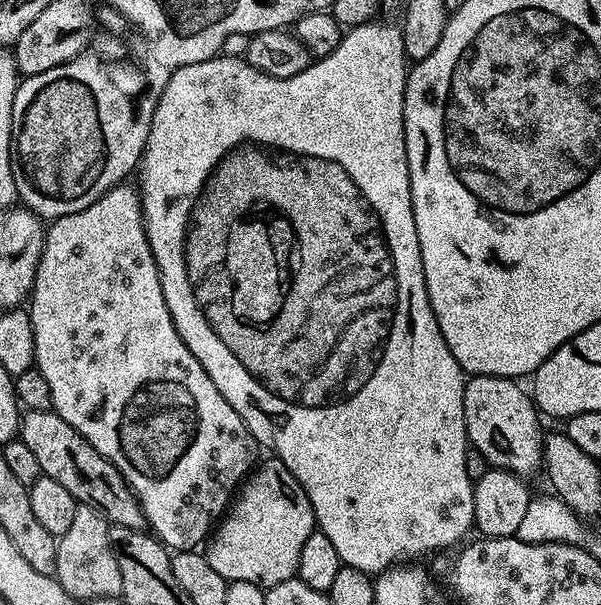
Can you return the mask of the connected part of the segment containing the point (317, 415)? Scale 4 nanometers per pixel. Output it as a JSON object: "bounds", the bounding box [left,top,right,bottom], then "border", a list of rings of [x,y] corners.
{"bounds":[140,21,474,576],"border":[[[382,21],[366,22],[362,26],[347,29],[338,42],[338,46],[327,58],[311,61],[310,67],[296,76],[288,76],[287,78],[268,76],[264,72],[252,68],[252,64],[248,64],[245,57],[215,56],[200,64],[181,66],[180,69],[171,73],[170,79],[166,81],[165,86],[161,87],[146,140],[146,148],[142,152],[140,163],[142,221],[146,224],[146,235],[150,241],[152,256],[156,260],[160,272],[160,284],[164,292],[164,300],[168,304],[168,312],[176,324],[176,332],[180,332],[184,344],[188,344],[188,352],[192,352],[192,356],[196,356],[196,360],[200,360],[200,364],[204,368],[204,372],[208,372],[212,384],[216,384],[216,388],[220,388],[220,396],[224,396],[224,400],[228,400],[228,404],[232,404],[232,408],[236,408],[238,415],[246,421],[246,427],[249,428],[255,443],[262,448],[267,446],[270,449],[269,453],[278,457],[288,468],[288,472],[292,472],[292,476],[296,476],[296,480],[304,488],[304,492],[314,509],[317,529],[324,536],[328,536],[328,540],[332,540],[342,565],[351,566],[371,576],[377,576],[395,564],[402,564],[407,560],[421,559],[418,558],[421,554],[430,554],[433,550],[444,549],[445,546],[455,545],[454,547],[457,547],[467,537],[465,534],[469,530],[471,532],[474,526],[474,482],[468,476],[468,468],[464,468],[468,449],[466,425],[464,424],[464,388],[466,387],[467,375],[460,368],[460,364],[456,364],[456,356],[452,356],[448,344],[444,344],[440,324],[436,324],[434,309],[426,291],[426,277],[422,267],[420,244],[416,236],[416,220],[412,212],[408,156],[406,155],[404,120],[402,119],[404,116],[404,88],[406,87],[406,75],[408,73],[408,59],[404,52],[401,25],[394,23],[393,26],[390,22]]]}

